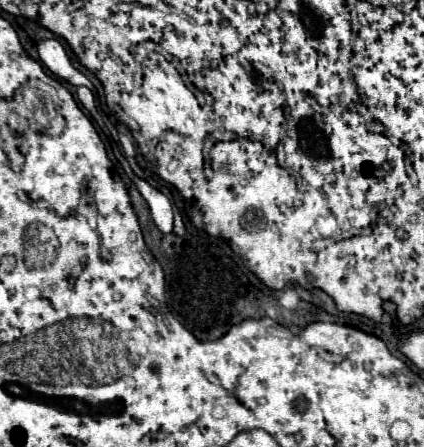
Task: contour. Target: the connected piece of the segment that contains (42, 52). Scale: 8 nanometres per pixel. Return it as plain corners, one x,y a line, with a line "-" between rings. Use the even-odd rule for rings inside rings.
57,39
39,41
37,43
37,55
43,66
49,69
53,75
57,75
59,79
63,79
75,87
85,85
85,87
93,89
93,83
79,69
73,67
69,55
65,53
63,45

